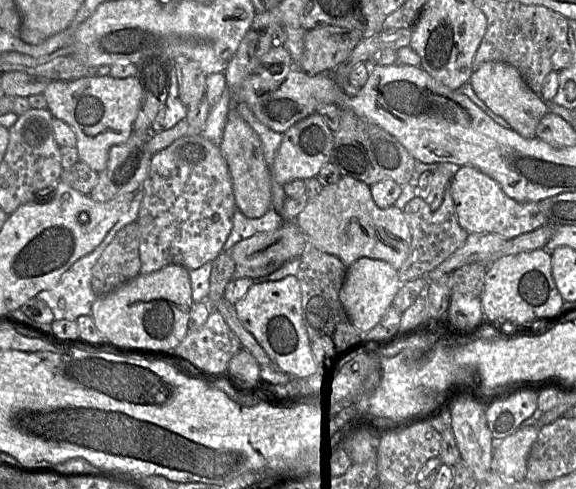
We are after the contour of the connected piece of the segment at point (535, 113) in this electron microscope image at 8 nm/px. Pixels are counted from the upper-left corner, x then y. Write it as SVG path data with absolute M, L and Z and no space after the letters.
M502 61L484 62L471 74L469 82L477 97L496 115L505 119L511 129L524 138L535 137L537 124L549 108L547 102L528 87L514 66Z

